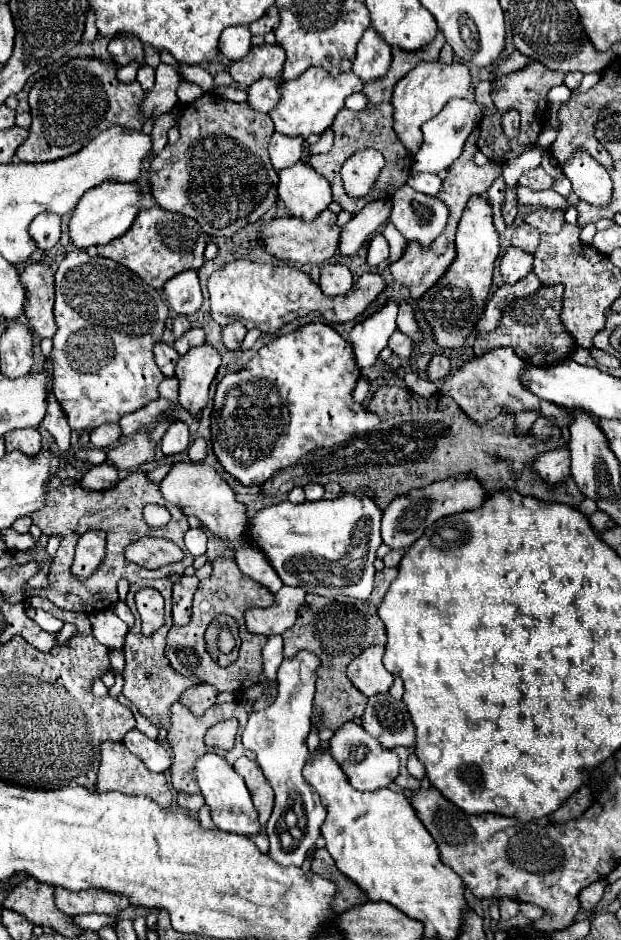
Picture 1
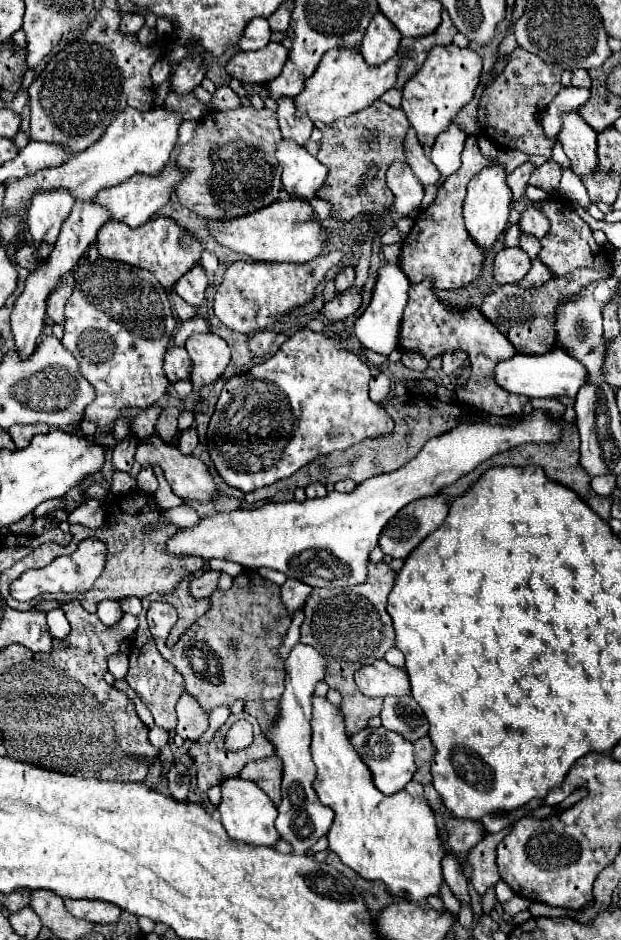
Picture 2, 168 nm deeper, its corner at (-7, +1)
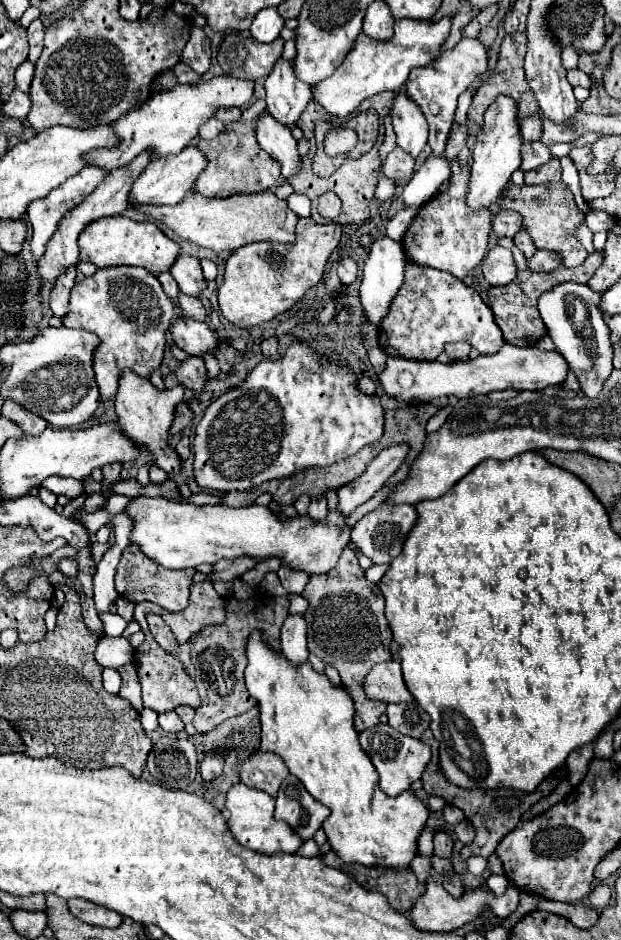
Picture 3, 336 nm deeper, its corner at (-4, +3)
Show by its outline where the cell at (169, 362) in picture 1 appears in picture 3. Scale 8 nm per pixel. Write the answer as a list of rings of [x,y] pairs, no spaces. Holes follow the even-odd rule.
[[[188,356],[184,362],[176,368],[176,380],[194,392],[202,392],[206,384],[206,366],[204,360],[198,356]]]

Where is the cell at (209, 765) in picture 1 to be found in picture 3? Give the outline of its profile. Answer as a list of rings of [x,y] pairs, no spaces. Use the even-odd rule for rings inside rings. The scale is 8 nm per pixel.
[[[238,782],[226,794],[226,808],[230,812],[228,828],[240,846],[262,854],[278,854],[278,852],[294,854],[302,846],[300,836],[294,834],[294,830],[286,822],[274,820],[274,798],[268,796],[266,792],[248,788],[246,784]]]

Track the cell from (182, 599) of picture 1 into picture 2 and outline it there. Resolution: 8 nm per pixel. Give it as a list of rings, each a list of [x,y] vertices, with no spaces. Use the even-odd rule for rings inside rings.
[[[219,570],[203,572],[199,578],[195,578],[195,580],[191,582],[191,586],[189,586],[191,596],[195,596],[195,598],[207,598],[207,596],[211,596],[211,594],[217,590],[219,576],[221,576]]]

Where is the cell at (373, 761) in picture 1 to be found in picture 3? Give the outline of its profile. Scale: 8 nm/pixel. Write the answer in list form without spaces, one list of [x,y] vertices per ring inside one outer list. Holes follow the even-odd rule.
[[[376,724],[376,728],[368,728],[368,730],[360,732],[358,738],[360,738],[362,750],[370,756],[374,768],[378,770],[380,788],[388,796],[396,796],[396,794],[408,790],[412,782],[420,780],[424,766],[430,762],[430,748],[426,744],[422,744],[416,738],[402,736],[390,724]]]

